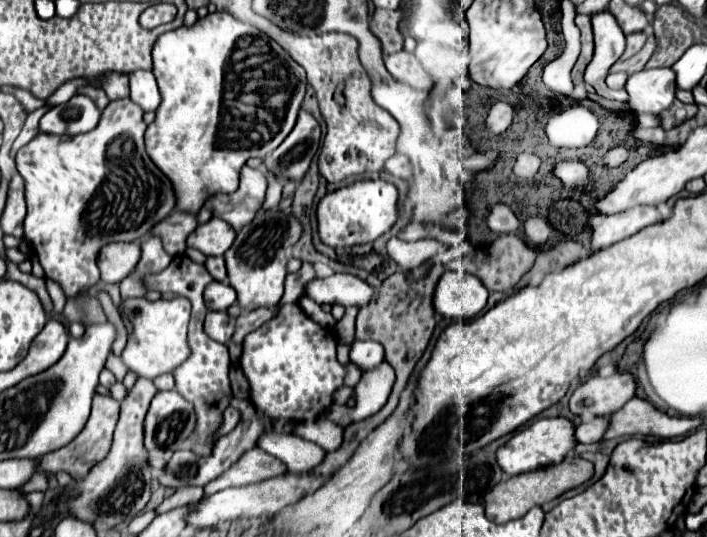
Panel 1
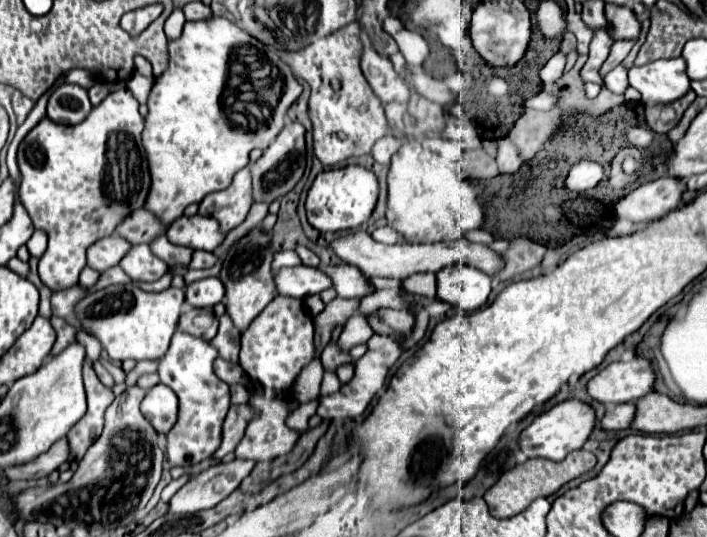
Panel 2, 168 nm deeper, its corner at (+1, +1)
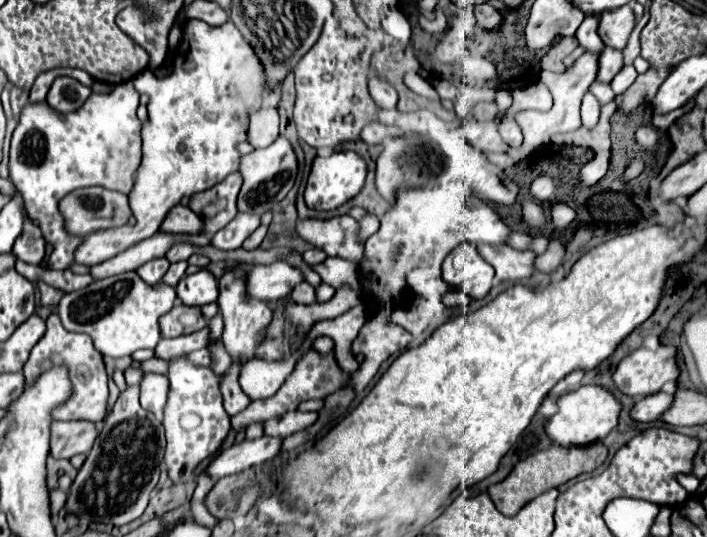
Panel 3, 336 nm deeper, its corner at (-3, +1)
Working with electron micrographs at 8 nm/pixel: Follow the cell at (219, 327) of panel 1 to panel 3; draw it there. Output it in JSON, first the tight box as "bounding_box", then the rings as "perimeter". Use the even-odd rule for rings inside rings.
{"bounding_box":[160,303,206,337],"perimeter":[[[178,303],[176,307],[172,307],[172,311],[162,315],[160,327],[162,327],[160,329],[162,337],[178,337],[178,335],[186,335],[186,333],[198,331],[198,329],[206,327],[206,323],[204,323],[198,307],[186,307],[186,305]],[[182,319],[186,319],[186,323]]]}

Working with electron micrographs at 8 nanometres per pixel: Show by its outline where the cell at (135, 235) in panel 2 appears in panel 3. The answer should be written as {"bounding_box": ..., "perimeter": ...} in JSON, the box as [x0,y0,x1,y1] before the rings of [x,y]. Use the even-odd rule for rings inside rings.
{"bounding_box":[58,187,132,235],"perimeter":[[[82,187],[74,189],[68,195],[64,195],[58,203],[58,209],[64,217],[64,229],[70,235],[90,235],[98,229],[108,229],[108,227],[118,227],[128,223],[128,217],[132,215],[128,207],[128,197],[120,191],[110,191],[104,187]]]}

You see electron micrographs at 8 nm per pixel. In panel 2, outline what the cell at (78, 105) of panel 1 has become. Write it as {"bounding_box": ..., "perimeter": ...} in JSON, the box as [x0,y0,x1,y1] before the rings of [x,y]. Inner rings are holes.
{"bounding_box":[48,85,92,125],"perimeter":[[[80,85],[58,87],[48,101],[48,119],[64,125],[82,123],[92,111],[86,89]]]}

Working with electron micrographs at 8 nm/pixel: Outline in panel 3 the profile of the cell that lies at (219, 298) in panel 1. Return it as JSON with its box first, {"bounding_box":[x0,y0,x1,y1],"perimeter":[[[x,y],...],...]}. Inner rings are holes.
{"bounding_box":[176,269,218,307],"perimeter":[[[202,269],[194,275],[184,275],[176,285],[176,295],[184,305],[200,307],[218,299],[218,283],[210,271]]]}

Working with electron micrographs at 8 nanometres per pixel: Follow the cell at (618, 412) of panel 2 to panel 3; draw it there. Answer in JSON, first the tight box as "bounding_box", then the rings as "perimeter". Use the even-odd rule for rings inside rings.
{"bounding_box":[632,391,674,423],"perimeter":[[[660,391],[660,393],[654,393],[654,395],[646,395],[646,397],[636,401],[636,405],[632,409],[632,417],[636,421],[642,421],[642,423],[656,421],[672,407],[672,401],[674,401],[672,393]]]}

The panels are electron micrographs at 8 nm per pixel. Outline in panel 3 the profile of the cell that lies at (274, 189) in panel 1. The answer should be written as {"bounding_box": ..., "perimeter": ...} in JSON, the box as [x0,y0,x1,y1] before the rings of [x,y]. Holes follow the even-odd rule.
{"bounding_box":[212,213,260,251],"perimeter":[[[238,213],[232,223],[228,223],[226,227],[222,227],[214,237],[212,237],[212,245],[222,249],[222,251],[230,251],[230,249],[238,249],[242,245],[242,241],[254,233],[254,229],[258,229],[260,225],[260,217],[258,215],[248,215],[248,213]]]}

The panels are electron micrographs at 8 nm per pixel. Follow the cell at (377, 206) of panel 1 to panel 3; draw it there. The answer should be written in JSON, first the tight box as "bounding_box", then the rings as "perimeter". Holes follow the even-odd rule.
{"bounding_box":[304,151,366,211],"perimeter":[[[334,151],[330,155],[318,155],[312,161],[312,169],[306,181],[306,191],[304,191],[304,199],[308,193],[308,207],[312,209],[322,209],[322,211],[330,211],[340,207],[342,203],[346,203],[350,197],[354,197],[366,179],[366,161],[354,153],[354,151]]]}

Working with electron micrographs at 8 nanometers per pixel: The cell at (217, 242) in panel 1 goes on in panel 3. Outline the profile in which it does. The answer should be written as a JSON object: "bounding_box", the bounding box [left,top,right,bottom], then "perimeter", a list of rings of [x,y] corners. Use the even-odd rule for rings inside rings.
{"bounding_box":[160,205,200,233],"perimeter":[[[174,205],[168,211],[160,229],[168,233],[200,233],[200,219],[196,219],[196,213],[188,207]]]}

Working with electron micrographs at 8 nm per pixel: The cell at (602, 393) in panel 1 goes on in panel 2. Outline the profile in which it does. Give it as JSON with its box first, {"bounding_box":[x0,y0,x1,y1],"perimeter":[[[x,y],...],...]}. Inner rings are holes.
{"bounding_box":[586,357,654,405],"perimeter":[[[636,357],[628,363],[610,363],[588,381],[586,389],[588,395],[602,405],[620,405],[644,397],[652,385],[654,369],[650,361]]]}

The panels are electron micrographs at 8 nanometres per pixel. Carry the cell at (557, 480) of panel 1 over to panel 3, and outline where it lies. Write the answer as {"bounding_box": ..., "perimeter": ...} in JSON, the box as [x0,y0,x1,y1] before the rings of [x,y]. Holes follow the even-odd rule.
{"bounding_box":[488,441,608,517],"perimeter":[[[600,441],[596,443],[590,443],[590,445],[582,445],[582,447],[562,447],[562,445],[550,445],[548,449],[544,451],[538,451],[534,455],[528,455],[526,459],[518,461],[512,469],[512,473],[496,483],[496,485],[490,485],[488,487],[488,495],[492,497],[496,509],[508,517],[516,515],[528,501],[532,501],[534,497],[538,497],[540,493],[548,491],[548,489],[554,489],[554,487],[560,487],[564,485],[566,481],[578,477],[580,473],[590,473],[594,471],[596,467],[600,467],[608,457],[608,447],[602,445]]]}

